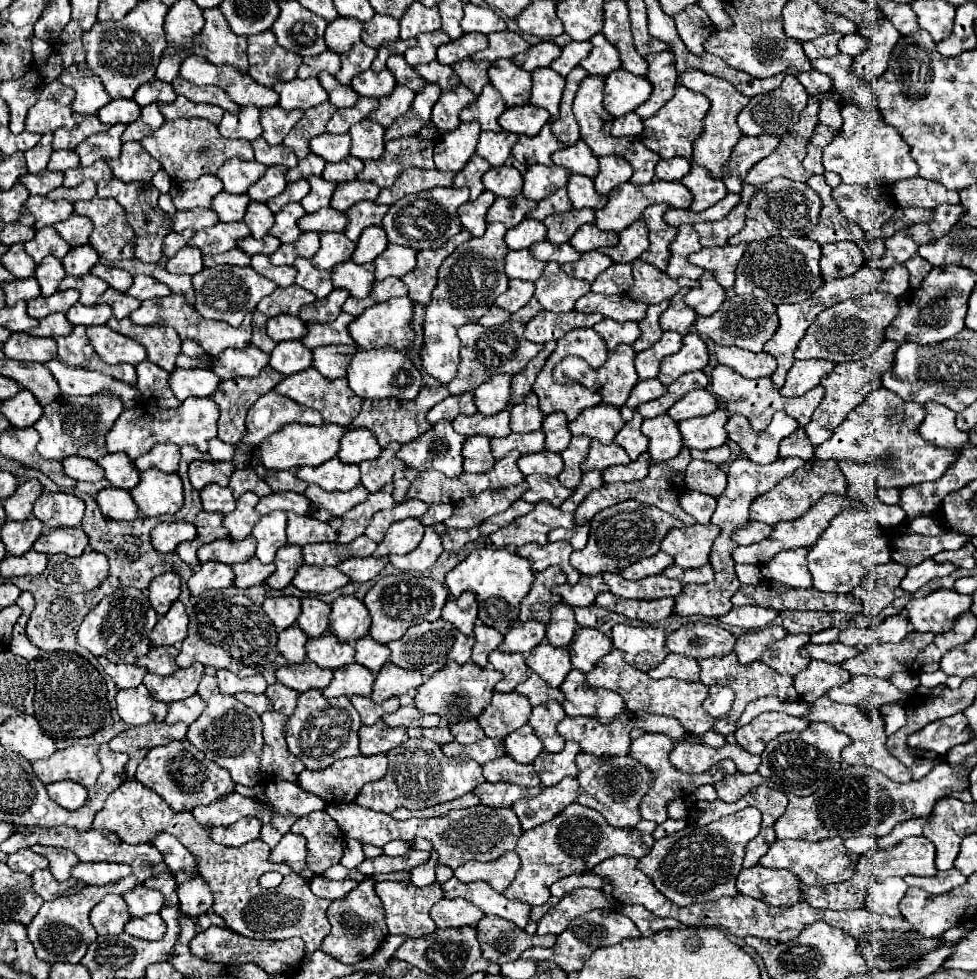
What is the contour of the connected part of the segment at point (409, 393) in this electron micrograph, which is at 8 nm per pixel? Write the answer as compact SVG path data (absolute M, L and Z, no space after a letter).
M391 347L383 349L359 349L347 369L347 381L351 391L361 399L413 399L421 389L421 371L411 363L411 359Z

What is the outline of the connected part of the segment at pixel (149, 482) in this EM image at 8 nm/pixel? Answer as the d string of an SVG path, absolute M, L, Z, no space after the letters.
M147 469L141 473L139 485L129 493L137 503L141 517L173 515L183 507L183 483L177 473Z

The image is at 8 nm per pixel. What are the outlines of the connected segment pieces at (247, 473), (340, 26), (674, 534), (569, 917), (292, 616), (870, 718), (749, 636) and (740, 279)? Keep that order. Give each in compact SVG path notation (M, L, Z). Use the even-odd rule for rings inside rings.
M253 467L235 469L233 475L231 475L229 487L233 489L233 497L235 497L235 499L239 499L239 495L243 495L243 493L247 493L247 491L257 493L259 497L271 495L271 491L273 491L273 489L253 471Z
M337 17L337 19L327 23L325 43L327 43L327 47L331 51L345 53L345 51L349 51L353 47L353 43L357 43L361 39L361 31L363 31L361 21Z
M691 525L691 527L675 527L661 541L661 551L669 553L675 559L675 565L683 569L695 569L709 561L711 545L719 535L717 525Z
M573 889L543 915L537 925L537 935L559 935L575 917L593 909L611 909L611 903L599 889Z
M271 597L271 599L265 599L263 611L281 631L297 621L297 615L301 613L301 601L297 597Z
M823 695L821 699L817 699L811 707L811 711L805 715L807 721L825 721L829 725L833 725L837 731L843 731L847 733L853 743L849 747L843 749L841 753L841 759L847 763L847 765L869 765L873 769L877 769L879 773L887 775L889 779L897 781L897 783L909 783L913 781L911 779L911 773L909 769L897 761L893 755L889 755L887 751L887 735L885 735L885 725L883 725L883 719L875 713L867 713L867 711L861 711L859 707L855 705L841 705L841 703L835 703L831 701L827 695Z
M767 625L763 629L743 633L741 637L737 637L737 643L735 643L735 653L737 653L739 663L747 665L747 663L757 661L769 643L783 639L785 635L787 631L777 625Z
M769 237L763 241L751 241L741 257L741 263L737 265L735 293L763 297L775 305L801 303L823 285L819 259L821 247L807 237Z

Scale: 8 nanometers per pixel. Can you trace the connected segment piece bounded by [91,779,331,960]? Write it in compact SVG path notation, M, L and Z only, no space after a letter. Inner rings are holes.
M127 781L115 793L111 793L105 801L105 807L95 815L91 828L111 829L127 843L151 843L153 837L161 831L173 833L199 861L199 875L207 881L213 893L213 911L225 919L227 927L249 939L289 939L301 937L305 941L305 957L307 960L315 949L319 949L325 935L329 935L327 907L329 899L315 897L309 889L307 879L297 875L291 867L271 863L269 847L261 843L261 839L245 843L237 849L217 845L209 839L209 831L201 827L191 813L173 811L165 799L161 799L155 791L149 791L139 781ZM265 871L279 871L283 881L275 889L263 889L259 885L259 877Z

